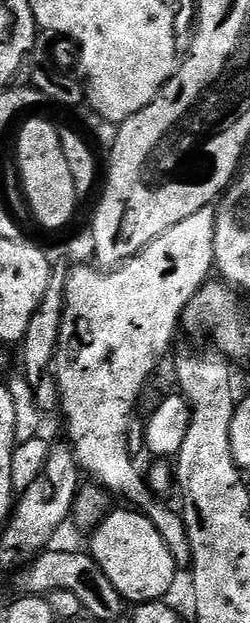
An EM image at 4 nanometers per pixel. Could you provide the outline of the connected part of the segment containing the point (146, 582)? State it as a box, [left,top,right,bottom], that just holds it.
[87,508,179,603]

